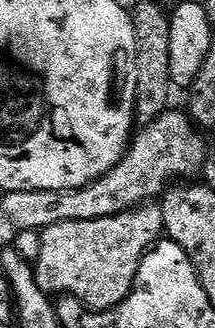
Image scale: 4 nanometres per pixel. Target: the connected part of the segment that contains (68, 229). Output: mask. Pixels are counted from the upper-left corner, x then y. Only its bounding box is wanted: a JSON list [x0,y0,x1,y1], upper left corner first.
[33,204,164,310]

